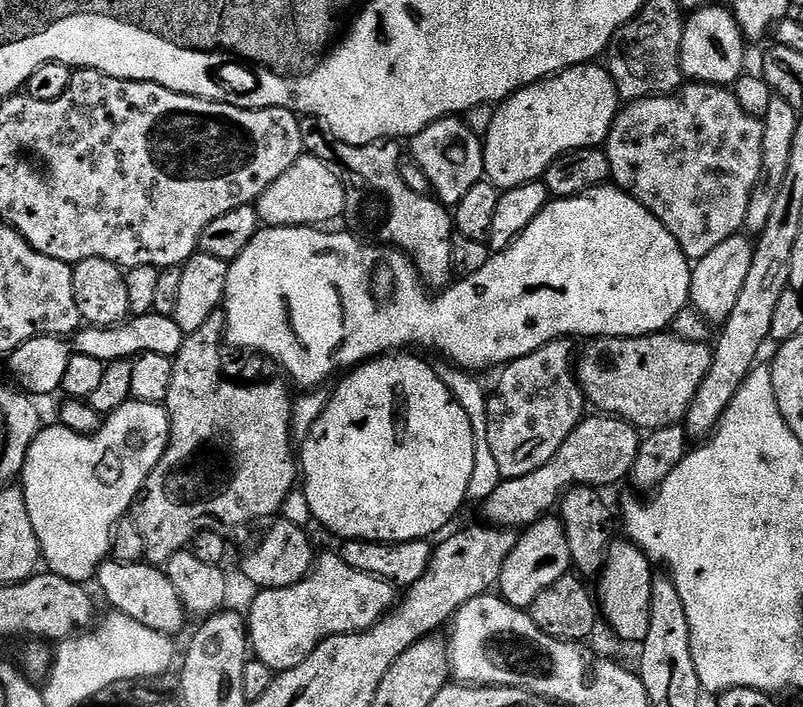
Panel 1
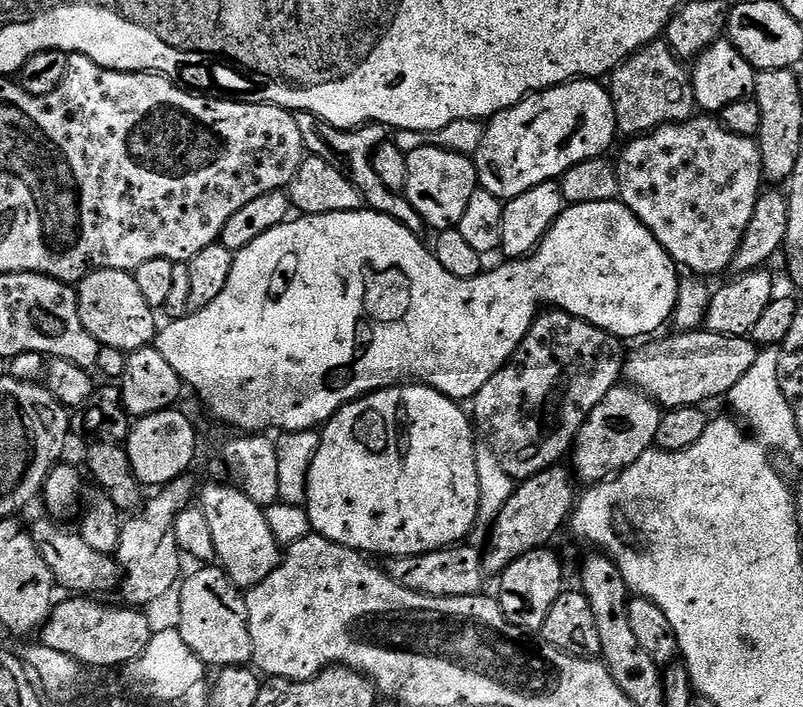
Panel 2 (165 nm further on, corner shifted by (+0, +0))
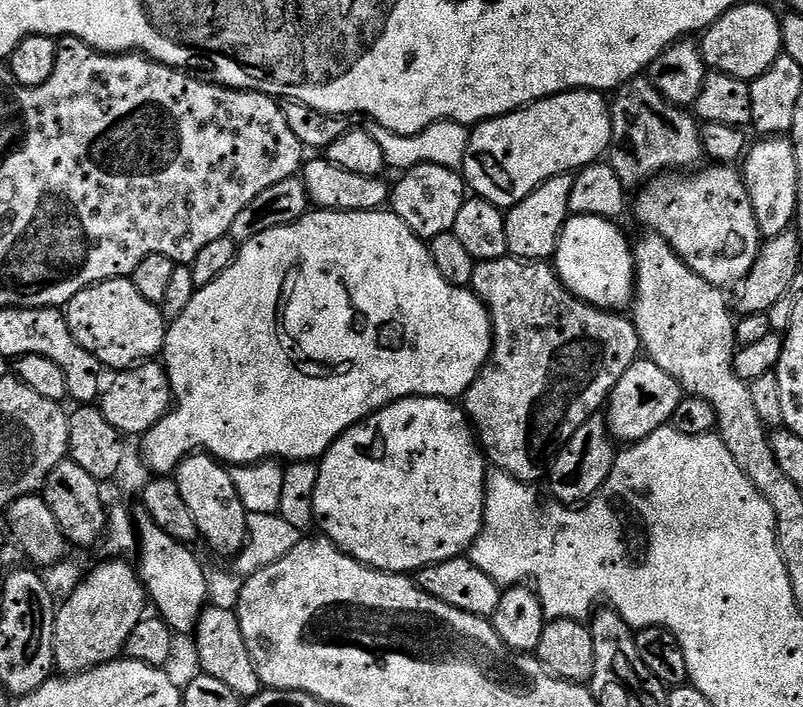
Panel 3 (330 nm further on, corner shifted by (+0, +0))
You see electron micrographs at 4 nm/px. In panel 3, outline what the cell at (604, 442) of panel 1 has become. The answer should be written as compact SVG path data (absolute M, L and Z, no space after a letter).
M638 358L628 367L626 374L618 378L612 395L608 397L606 419L613 441L631 446L654 434L654 430L665 427L671 421L674 410L678 410L685 395L680 381L670 378L670 374L662 370L662 366L658 366L650 359Z

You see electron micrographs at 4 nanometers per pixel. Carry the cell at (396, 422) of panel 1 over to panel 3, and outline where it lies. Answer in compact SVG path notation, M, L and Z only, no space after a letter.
M439 396L395 400L346 430L319 461L314 514L323 535L341 552L380 572L415 574L427 564L463 557L484 528L486 457L463 409Z

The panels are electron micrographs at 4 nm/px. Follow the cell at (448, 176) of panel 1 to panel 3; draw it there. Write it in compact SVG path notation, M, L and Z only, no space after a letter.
M419 164L407 169L404 176L390 192L390 208L406 226L418 237L431 238L450 232L454 226L454 218L458 218L458 210L462 210L466 199L466 181L455 168L438 166L437 164Z

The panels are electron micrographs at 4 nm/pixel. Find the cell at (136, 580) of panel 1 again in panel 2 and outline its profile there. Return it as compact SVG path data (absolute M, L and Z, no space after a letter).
M55 519L40 520L31 525L30 531L34 538L34 546L38 546L38 554L50 566L50 574L56 579L57 585L64 588L68 594L100 594L96 592L108 592L121 579L122 573L117 561L112 556L98 554L81 538L79 531L63 528L63 523Z

